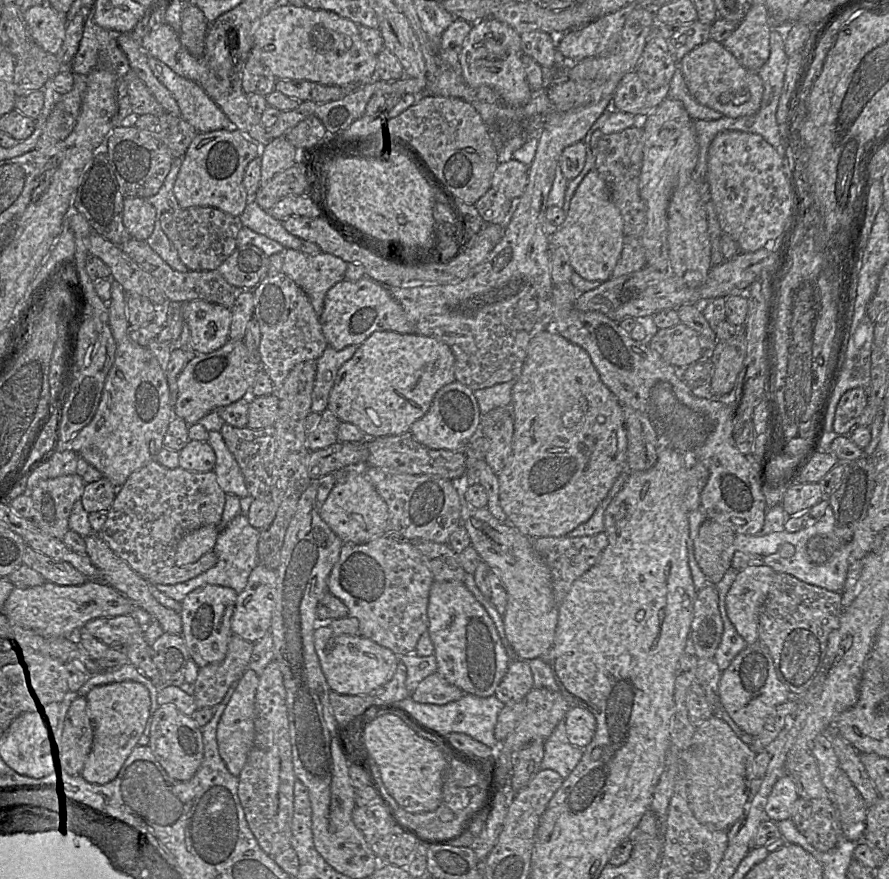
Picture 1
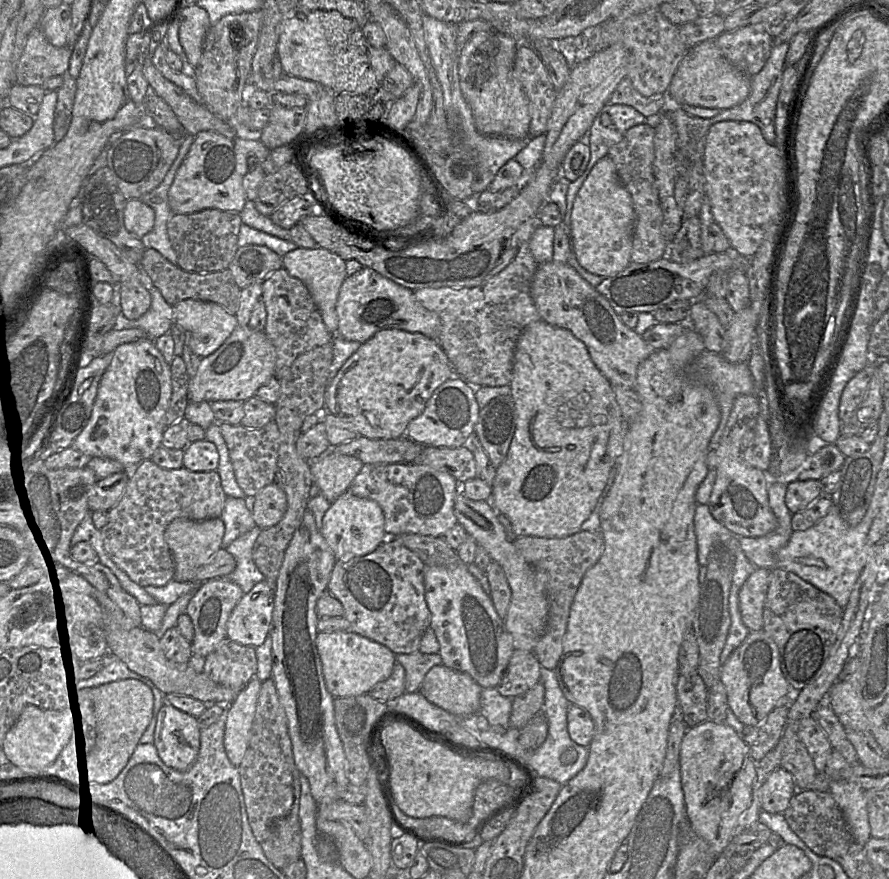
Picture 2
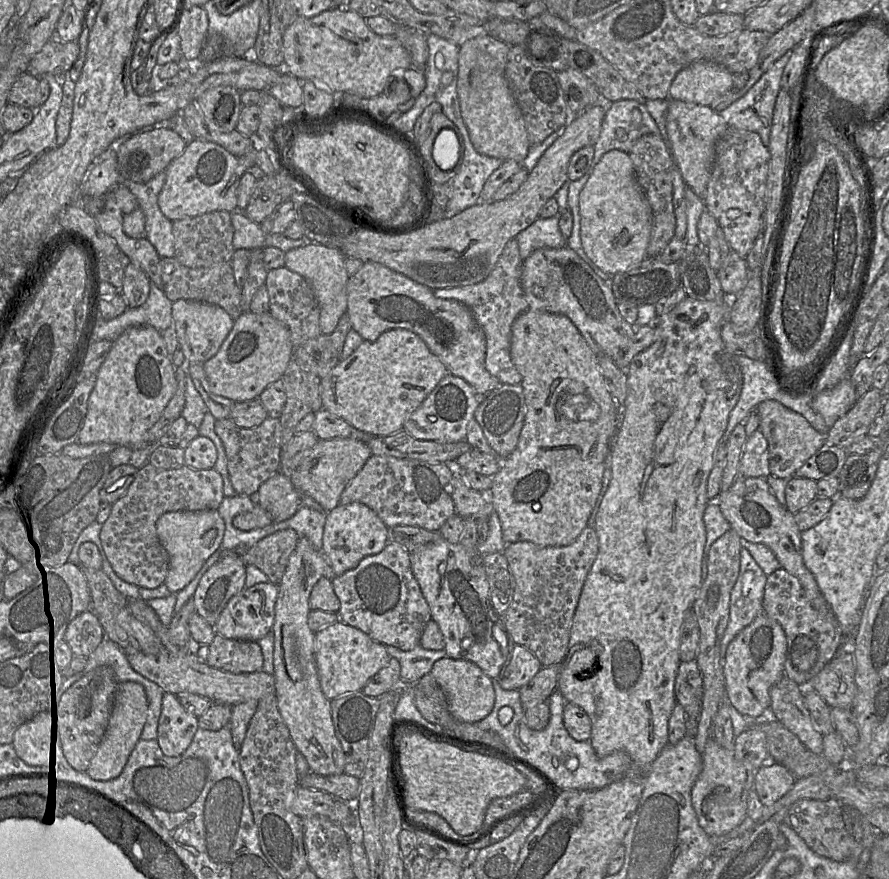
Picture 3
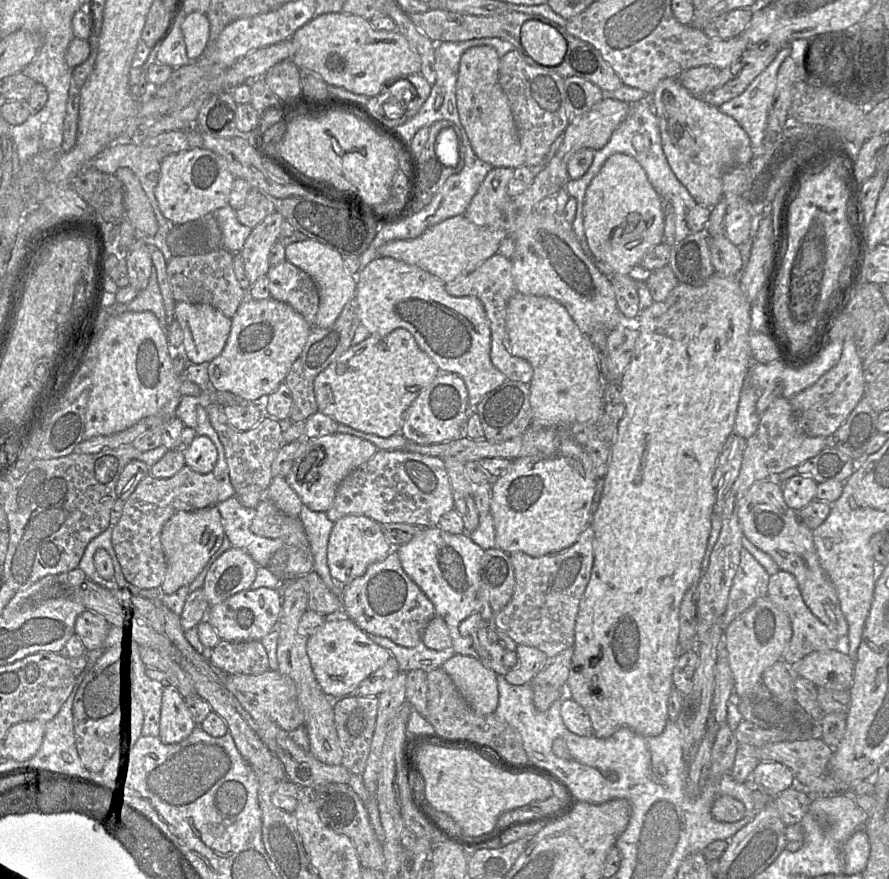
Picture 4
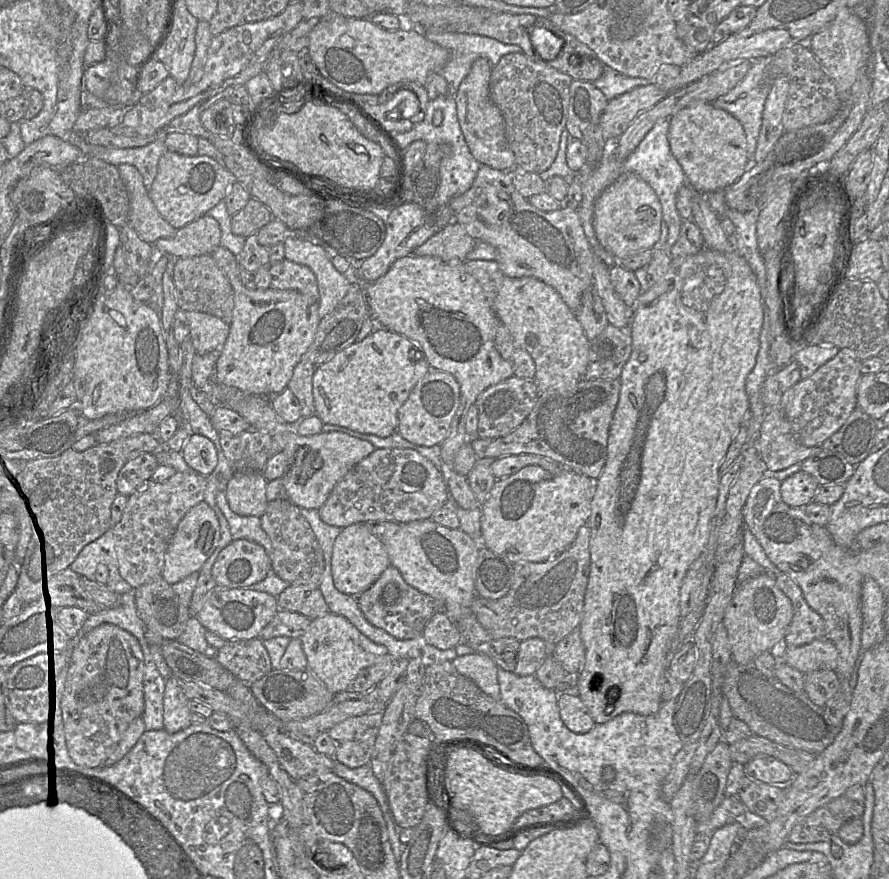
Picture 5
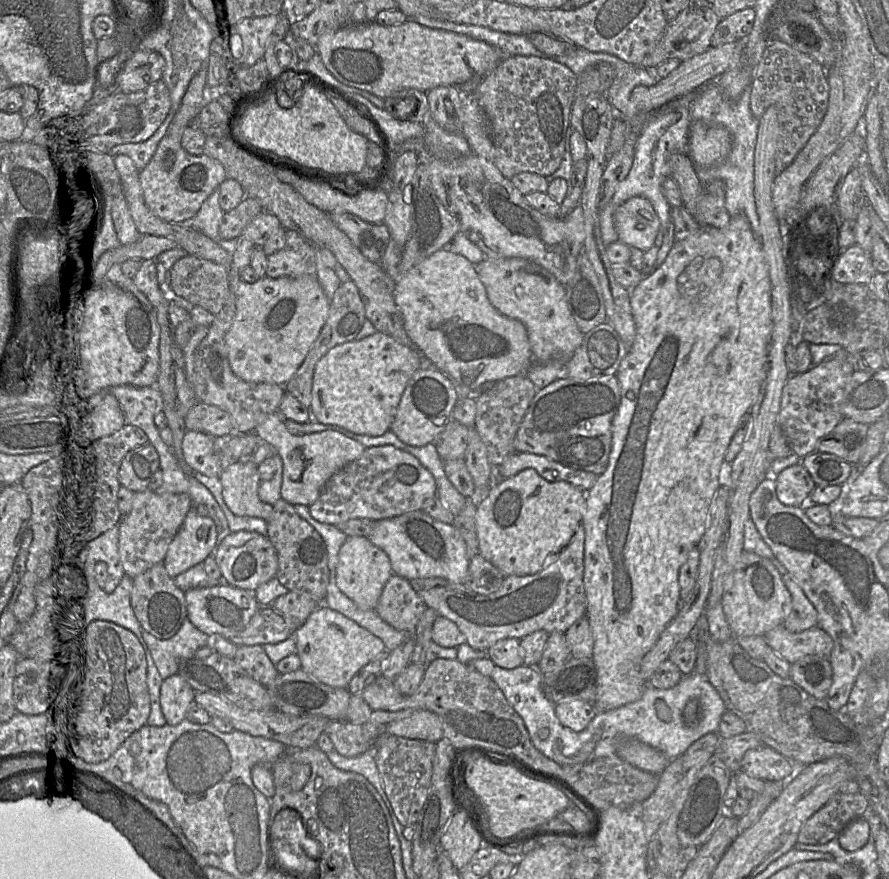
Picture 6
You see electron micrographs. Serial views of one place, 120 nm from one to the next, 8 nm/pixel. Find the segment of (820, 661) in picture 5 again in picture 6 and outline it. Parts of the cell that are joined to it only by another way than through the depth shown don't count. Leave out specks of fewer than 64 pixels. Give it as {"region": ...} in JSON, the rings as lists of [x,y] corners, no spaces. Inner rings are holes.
{"region":[[[784,626],[774,628],[765,635],[769,647],[791,665],[808,655],[829,658],[834,642],[819,626],[801,633],[793,633]]]}

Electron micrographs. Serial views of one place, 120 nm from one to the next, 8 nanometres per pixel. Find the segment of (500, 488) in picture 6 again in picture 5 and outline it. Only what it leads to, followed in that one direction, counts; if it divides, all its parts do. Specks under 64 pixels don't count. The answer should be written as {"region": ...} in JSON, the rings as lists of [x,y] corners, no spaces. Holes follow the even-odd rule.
{"region":[[[537,465],[525,466],[515,474],[496,479],[481,505],[480,545],[507,558],[512,564],[546,561],[570,547],[579,529],[588,524],[594,494],[595,481],[586,475],[566,469],[553,474]]]}

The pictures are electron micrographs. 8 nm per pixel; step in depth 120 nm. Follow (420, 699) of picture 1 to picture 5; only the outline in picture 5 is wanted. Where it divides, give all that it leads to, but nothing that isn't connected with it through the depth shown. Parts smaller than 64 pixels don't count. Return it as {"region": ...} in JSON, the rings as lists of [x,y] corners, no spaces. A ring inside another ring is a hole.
{"region":[[[473,653],[457,656],[451,661],[457,672],[473,681],[480,690],[495,700],[500,700],[497,665],[485,654]]]}

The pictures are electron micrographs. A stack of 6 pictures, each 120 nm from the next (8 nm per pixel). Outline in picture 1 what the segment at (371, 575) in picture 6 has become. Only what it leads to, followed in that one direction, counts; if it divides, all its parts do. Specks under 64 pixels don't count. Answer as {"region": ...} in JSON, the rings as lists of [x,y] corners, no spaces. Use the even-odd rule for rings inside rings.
{"region":[[[343,468],[343,469],[348,469],[348,470],[346,471],[345,475],[341,479],[338,479],[338,481],[332,488],[326,501],[324,502],[323,506],[320,508],[320,516],[322,520],[331,528],[331,530],[341,539],[343,543],[364,544],[371,541],[372,539],[376,537],[379,537],[385,534],[385,529],[387,526],[387,519],[388,519],[388,507],[387,507],[386,502],[376,491],[373,484],[365,477],[362,468]]]}

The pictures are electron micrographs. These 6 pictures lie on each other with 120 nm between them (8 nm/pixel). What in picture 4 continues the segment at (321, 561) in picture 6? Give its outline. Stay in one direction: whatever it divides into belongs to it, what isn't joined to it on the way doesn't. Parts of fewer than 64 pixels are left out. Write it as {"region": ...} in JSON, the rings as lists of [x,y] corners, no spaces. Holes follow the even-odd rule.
{"region":[[[268,498],[262,499],[255,509],[256,514],[250,525],[250,530],[255,535],[272,539],[280,538],[285,545],[309,543],[299,517],[286,515]]]}

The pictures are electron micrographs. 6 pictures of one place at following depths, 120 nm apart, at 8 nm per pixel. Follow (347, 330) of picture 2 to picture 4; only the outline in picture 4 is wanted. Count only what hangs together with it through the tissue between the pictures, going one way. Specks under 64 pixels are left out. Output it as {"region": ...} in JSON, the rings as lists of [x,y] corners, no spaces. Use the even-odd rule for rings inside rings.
{"region":[[[378,257],[356,275],[355,298],[358,303],[360,324],[370,335],[387,335],[393,330],[408,330],[418,346],[438,366],[440,372],[459,375],[468,390],[470,410],[473,410],[483,397],[502,385],[507,377],[491,362],[491,329],[483,303],[475,296],[455,297],[445,290],[446,283],[431,273],[391,257]]]}

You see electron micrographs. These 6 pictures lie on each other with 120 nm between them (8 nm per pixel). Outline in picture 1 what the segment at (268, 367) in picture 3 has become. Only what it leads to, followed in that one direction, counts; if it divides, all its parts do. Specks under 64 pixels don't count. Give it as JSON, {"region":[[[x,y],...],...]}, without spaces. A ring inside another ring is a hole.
{"region":[[[231,340],[220,349],[208,354],[196,354],[178,376],[178,398],[174,406],[175,416],[188,425],[198,423],[209,412],[230,405],[252,392],[261,363],[250,362],[249,351],[243,340]]]}

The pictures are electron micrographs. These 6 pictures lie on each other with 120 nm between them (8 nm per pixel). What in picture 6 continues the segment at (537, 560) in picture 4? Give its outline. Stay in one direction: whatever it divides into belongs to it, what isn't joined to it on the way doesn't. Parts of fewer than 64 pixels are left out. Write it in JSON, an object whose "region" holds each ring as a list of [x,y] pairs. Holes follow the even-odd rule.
{"region":[[[581,524],[569,544],[540,572],[507,576],[500,589],[490,595],[477,594],[465,584],[455,584],[443,578],[419,578],[409,580],[409,583],[427,608],[456,624],[471,648],[487,651],[499,640],[522,639],[538,630],[549,634],[565,633],[578,619],[586,616],[584,545],[585,529]]]}

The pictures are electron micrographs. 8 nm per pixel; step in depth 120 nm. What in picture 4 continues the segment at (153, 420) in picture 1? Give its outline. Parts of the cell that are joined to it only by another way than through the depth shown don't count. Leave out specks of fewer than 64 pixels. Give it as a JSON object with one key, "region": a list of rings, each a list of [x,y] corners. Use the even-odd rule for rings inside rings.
{"region":[[[150,311],[110,316],[97,345],[98,355],[89,389],[83,440],[121,432],[141,419],[156,414],[176,393],[180,393],[182,385],[181,376],[176,375],[172,366],[167,334]]]}

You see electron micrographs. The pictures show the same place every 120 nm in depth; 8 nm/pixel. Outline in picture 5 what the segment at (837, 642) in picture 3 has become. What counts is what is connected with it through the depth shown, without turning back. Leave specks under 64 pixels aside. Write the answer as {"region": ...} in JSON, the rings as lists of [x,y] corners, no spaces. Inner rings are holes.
{"region":[[[787,574],[776,579],[778,588],[790,599],[793,617],[784,637],[787,647],[800,647],[817,639],[826,639],[826,626],[822,617],[806,602],[802,590]]]}

